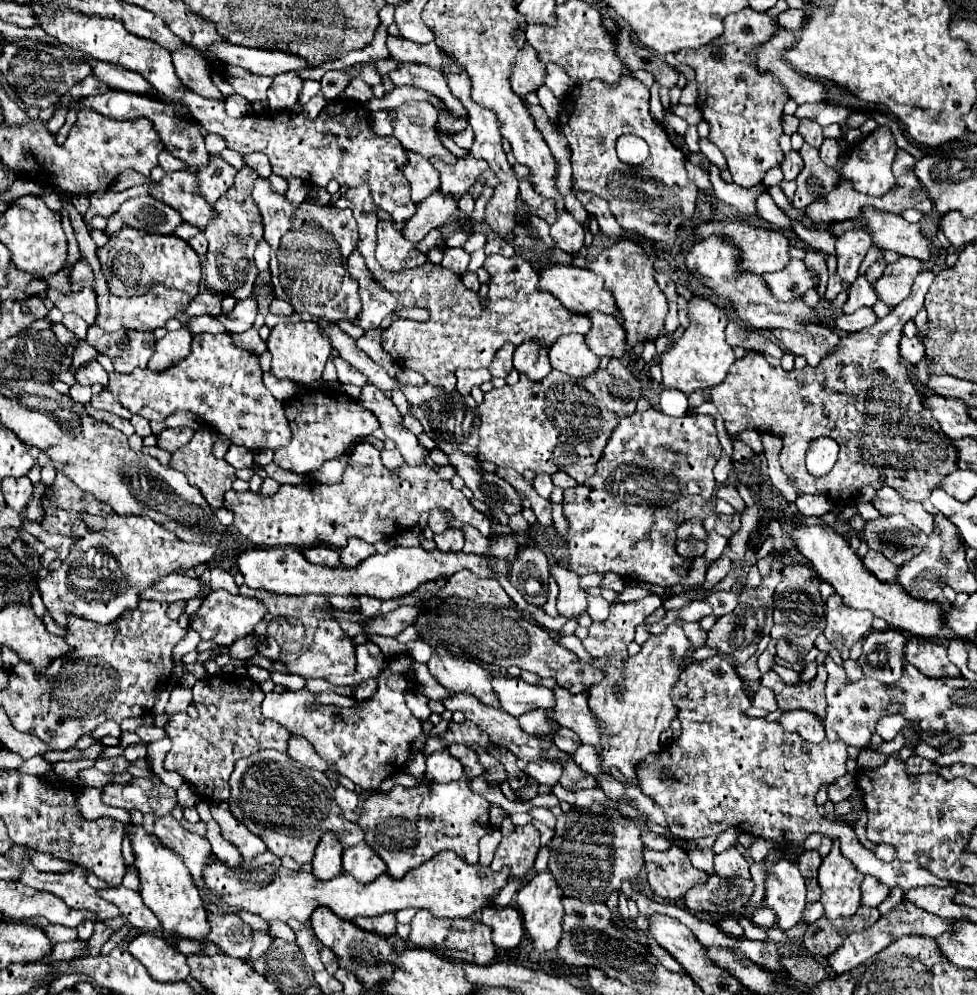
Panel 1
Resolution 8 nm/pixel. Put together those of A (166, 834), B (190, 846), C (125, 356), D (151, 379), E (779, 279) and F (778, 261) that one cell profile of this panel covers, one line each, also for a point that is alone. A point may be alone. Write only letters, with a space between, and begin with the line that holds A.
A B
C
D
E
F

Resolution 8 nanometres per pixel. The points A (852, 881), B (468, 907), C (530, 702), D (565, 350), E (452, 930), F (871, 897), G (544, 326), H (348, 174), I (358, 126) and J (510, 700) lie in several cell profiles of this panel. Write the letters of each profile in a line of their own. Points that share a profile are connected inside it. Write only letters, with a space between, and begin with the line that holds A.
A
B
C J
D
E
F
G
H I

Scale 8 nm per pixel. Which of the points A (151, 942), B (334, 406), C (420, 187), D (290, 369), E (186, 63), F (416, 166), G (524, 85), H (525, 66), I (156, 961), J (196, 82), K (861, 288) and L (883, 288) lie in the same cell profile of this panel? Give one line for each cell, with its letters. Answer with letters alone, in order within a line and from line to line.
A I
B
C F
D
E J
G H
K
L

